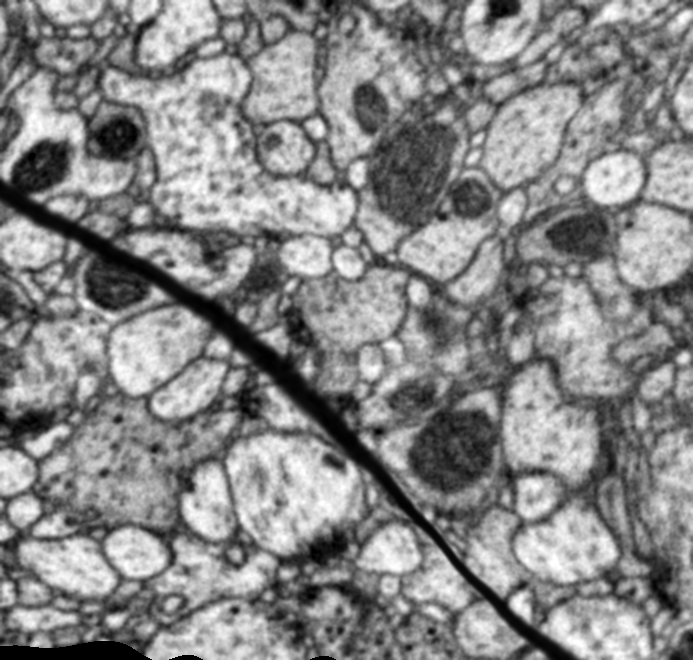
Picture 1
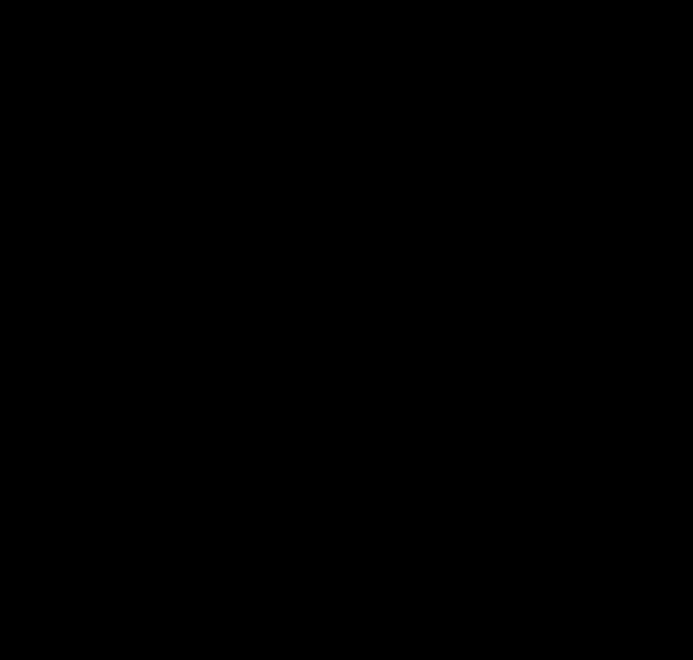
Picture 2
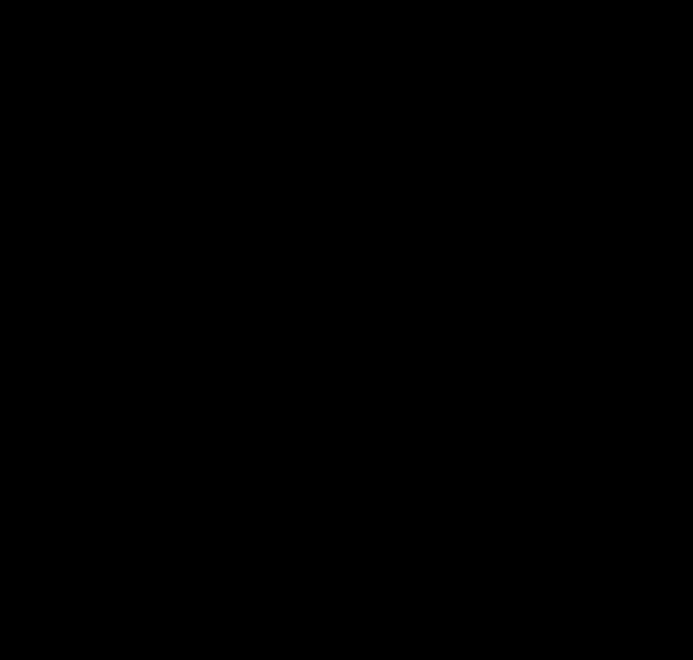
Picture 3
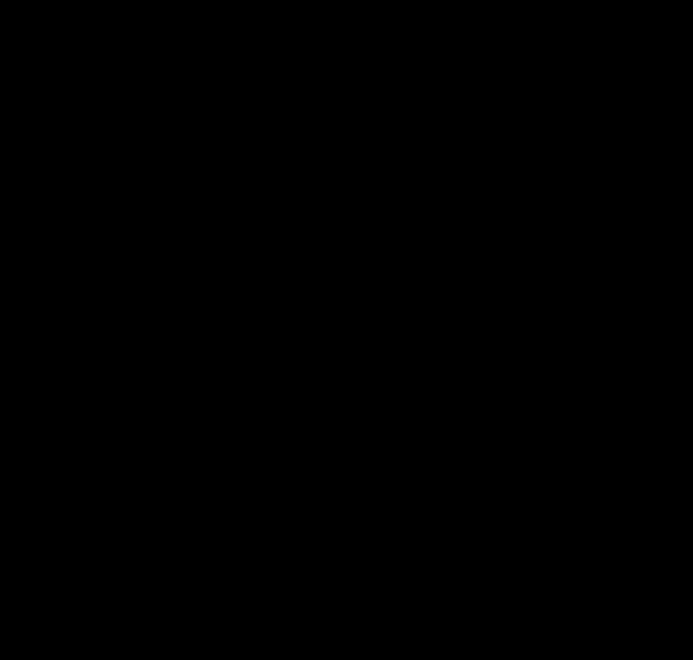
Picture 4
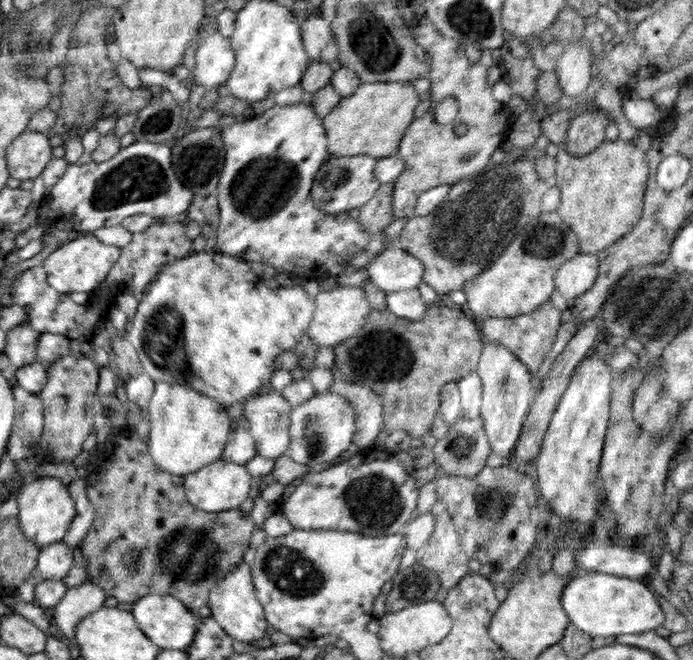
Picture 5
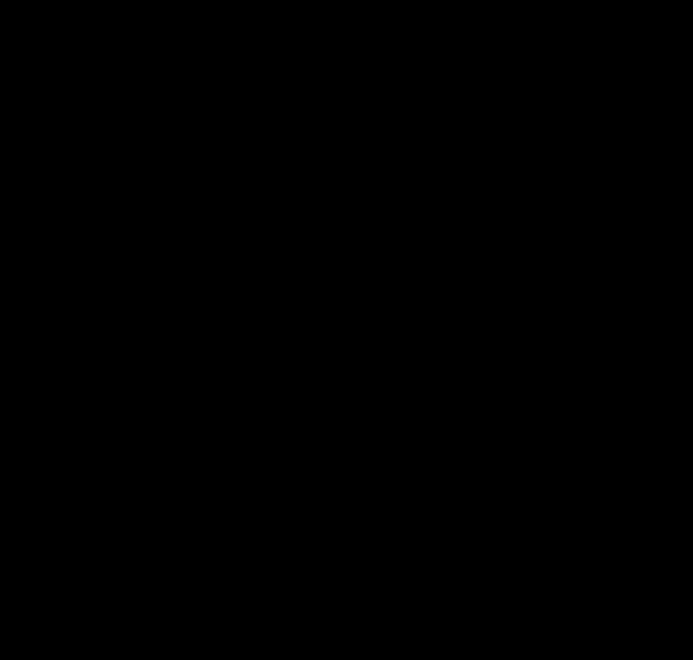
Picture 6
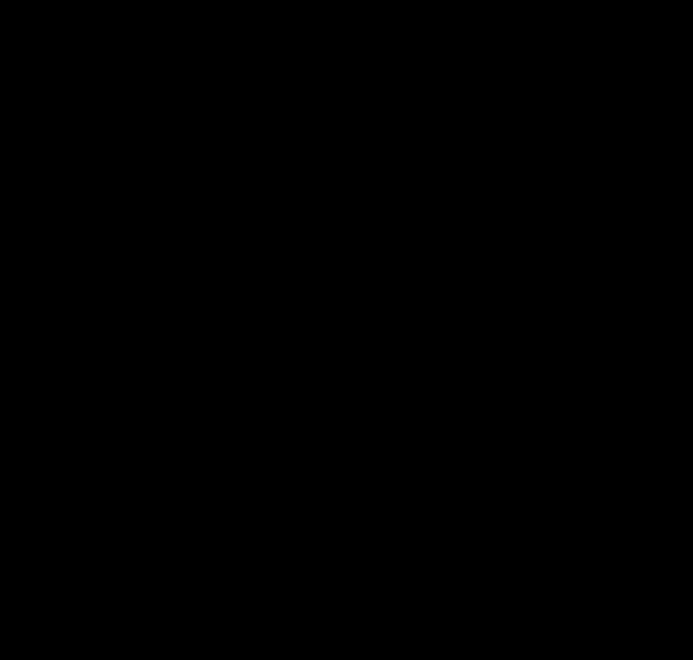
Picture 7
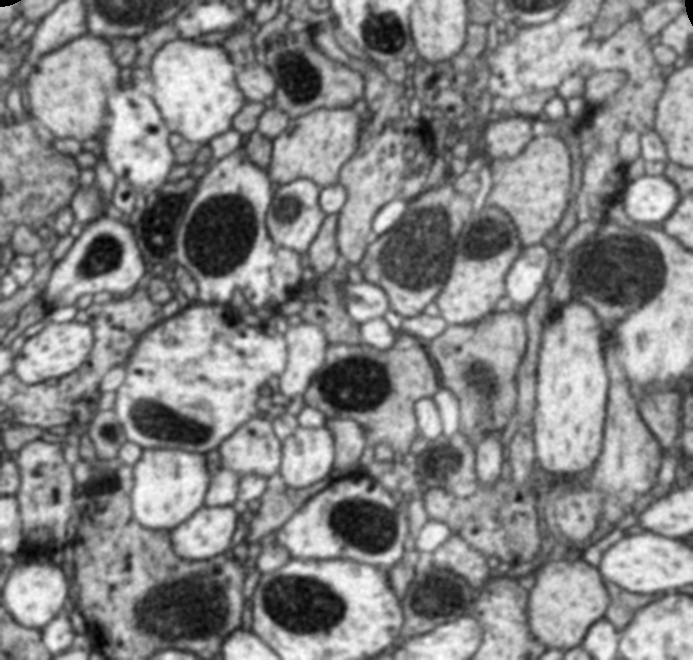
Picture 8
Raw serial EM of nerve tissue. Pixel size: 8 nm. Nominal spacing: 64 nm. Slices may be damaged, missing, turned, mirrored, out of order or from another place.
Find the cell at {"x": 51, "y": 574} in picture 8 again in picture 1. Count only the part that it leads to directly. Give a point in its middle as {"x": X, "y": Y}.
{"x": 12, "y": 472}

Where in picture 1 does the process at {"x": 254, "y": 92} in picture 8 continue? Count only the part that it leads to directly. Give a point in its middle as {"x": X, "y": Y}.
{"x": 229, "y": 0}

